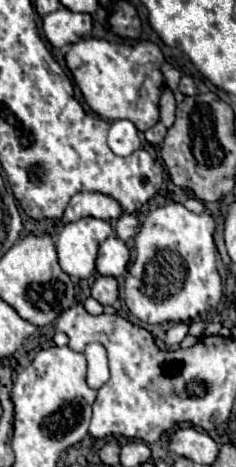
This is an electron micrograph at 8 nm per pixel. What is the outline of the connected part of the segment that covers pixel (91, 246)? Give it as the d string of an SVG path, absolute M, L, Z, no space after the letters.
M84 217L76 223L64 225L64 229L56 235L56 251L60 267L78 279L86 279L94 273L96 253L100 241L104 241L112 233L108 221Z

